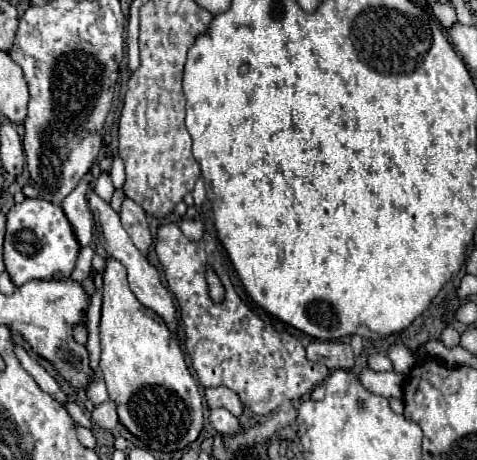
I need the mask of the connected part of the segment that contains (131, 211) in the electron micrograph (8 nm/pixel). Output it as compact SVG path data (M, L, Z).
M125 199L119 211L119 217L123 219L123 227L127 231L127 235L131 237L131 241L135 243L135 247L147 257L153 245L153 235L149 231L147 225L147 215L145 211L131 199Z

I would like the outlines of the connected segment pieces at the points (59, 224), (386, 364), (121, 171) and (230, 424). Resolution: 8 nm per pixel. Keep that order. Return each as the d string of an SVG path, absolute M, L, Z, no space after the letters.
M25 199L7 213L5 233L5 269L11 281L21 287L31 279L67 279L75 267L79 243L61 207L45 199Z
M374 354L368 357L368 365L375 371L391 371L391 359L384 354Z
M115 157L115 161L113 161L111 179L113 179L113 185L123 185L125 183L125 165L123 165L121 157Z
M211 409L209 411L209 423L213 429L225 435L235 435L239 431L239 419L233 417L227 409Z

